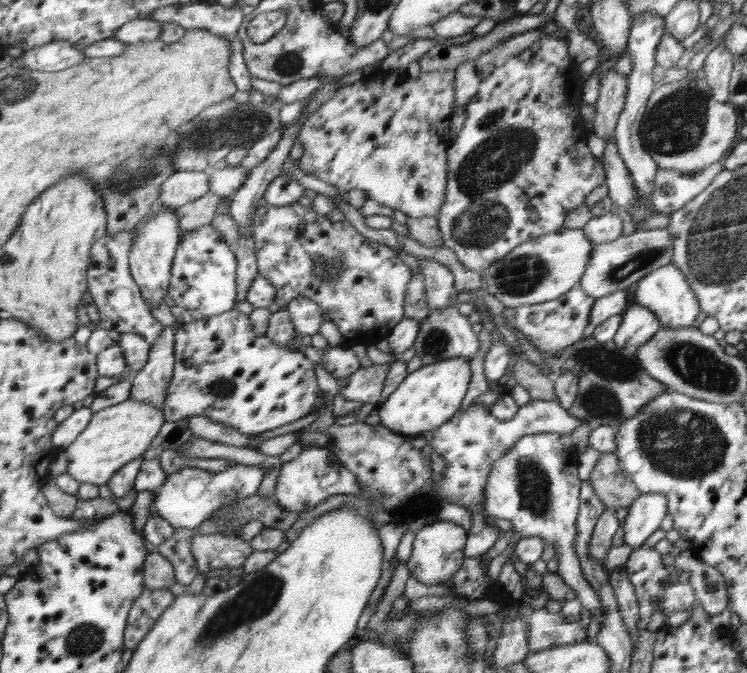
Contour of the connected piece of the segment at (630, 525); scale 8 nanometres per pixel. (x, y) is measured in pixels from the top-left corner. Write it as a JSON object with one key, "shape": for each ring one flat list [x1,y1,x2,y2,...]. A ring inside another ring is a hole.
{"shape":[[641,494,628,508,624,521,624,544,638,549,644,541,660,528,662,519,667,517,668,500,662,494]]}

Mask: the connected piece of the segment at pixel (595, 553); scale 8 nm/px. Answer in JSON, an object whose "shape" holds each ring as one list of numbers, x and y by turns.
{"shape":[[605,510,593,528,593,533,588,543,588,554,594,560,604,560,612,546,612,538,614,538,616,530,620,528,620,521,618,521,616,513,616,511]]}

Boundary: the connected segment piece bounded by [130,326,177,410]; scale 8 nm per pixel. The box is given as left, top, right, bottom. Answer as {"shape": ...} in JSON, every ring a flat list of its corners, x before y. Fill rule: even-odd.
{"shape":[[175,326,164,327,164,332,162,332,159,340,151,342,146,364,131,377,130,399,137,400,138,402,152,403,154,406,159,407,160,410,164,410,168,386,170,386,170,382,174,376,176,331]]}

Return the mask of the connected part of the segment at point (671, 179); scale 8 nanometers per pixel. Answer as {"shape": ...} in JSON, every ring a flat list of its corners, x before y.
{"shape":[[722,160,696,174,659,168,655,176,655,190,651,196,653,210,672,216,675,210,698,196,725,168]]}

